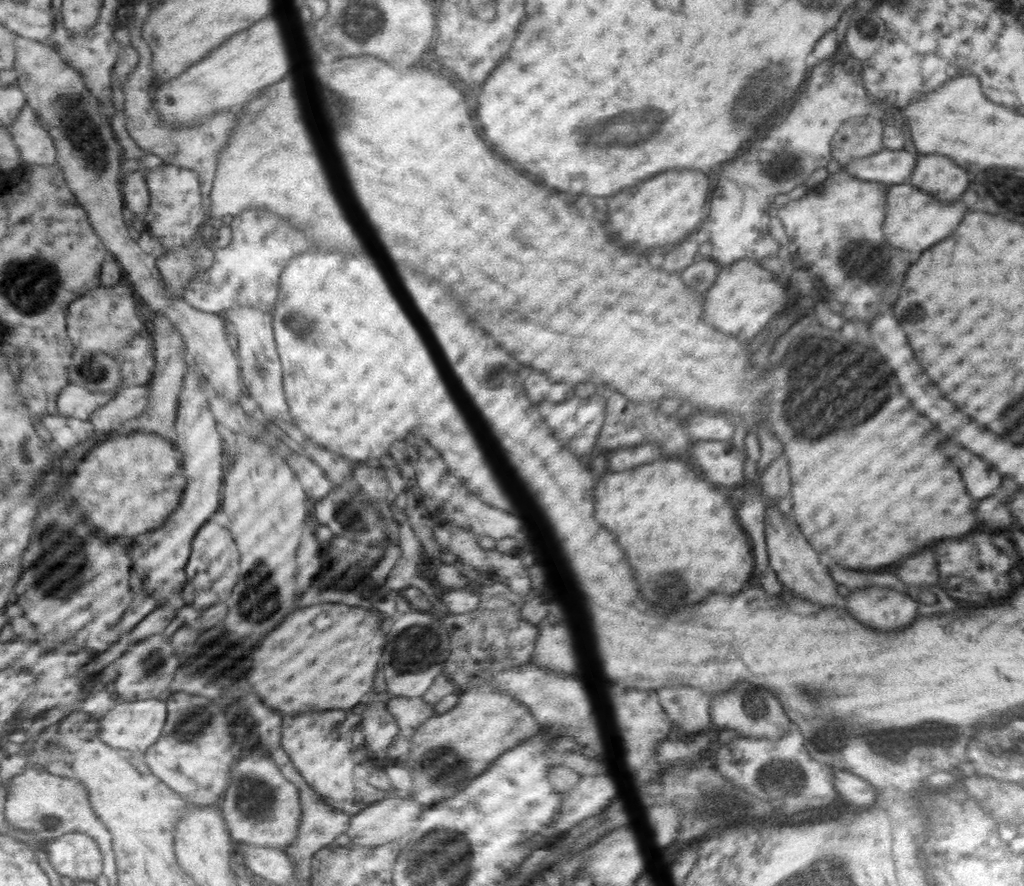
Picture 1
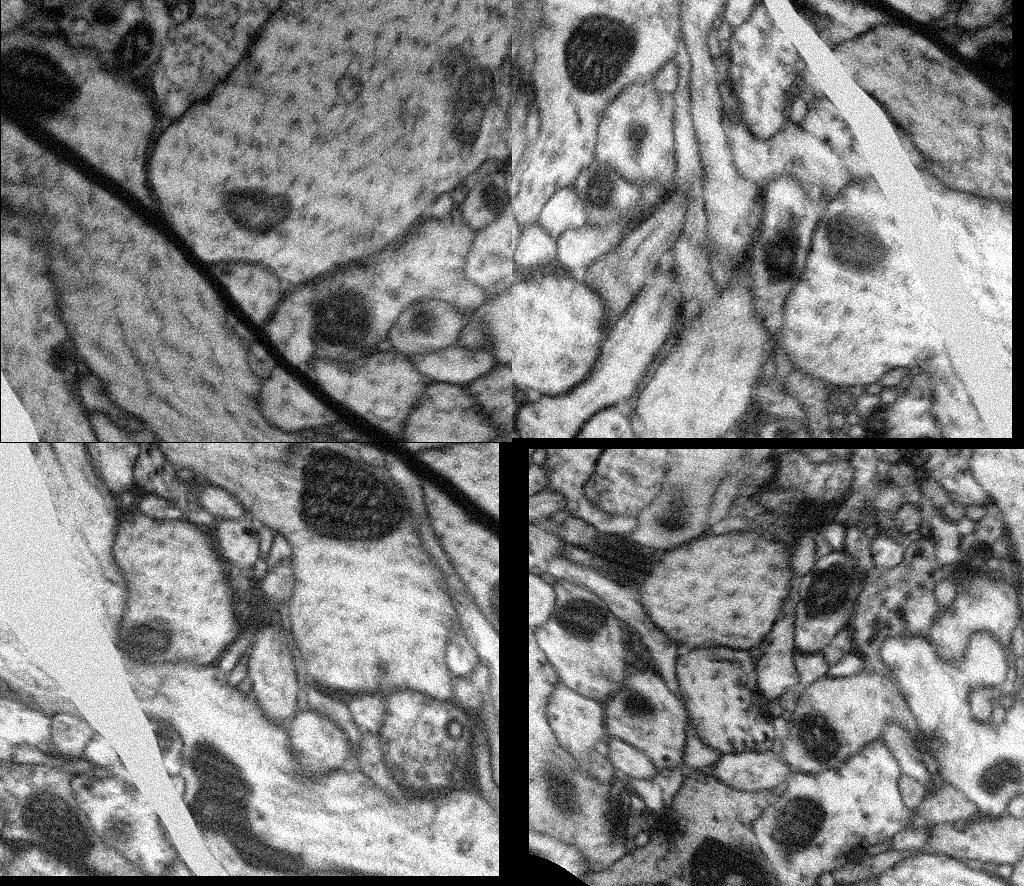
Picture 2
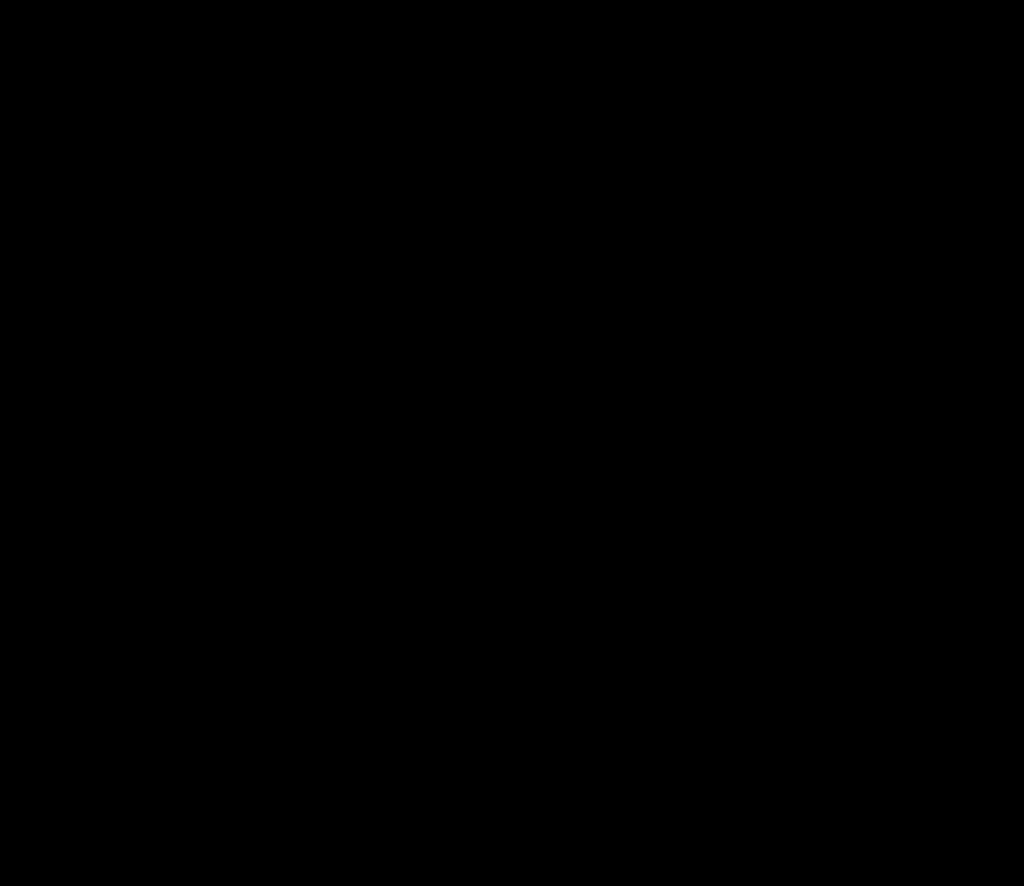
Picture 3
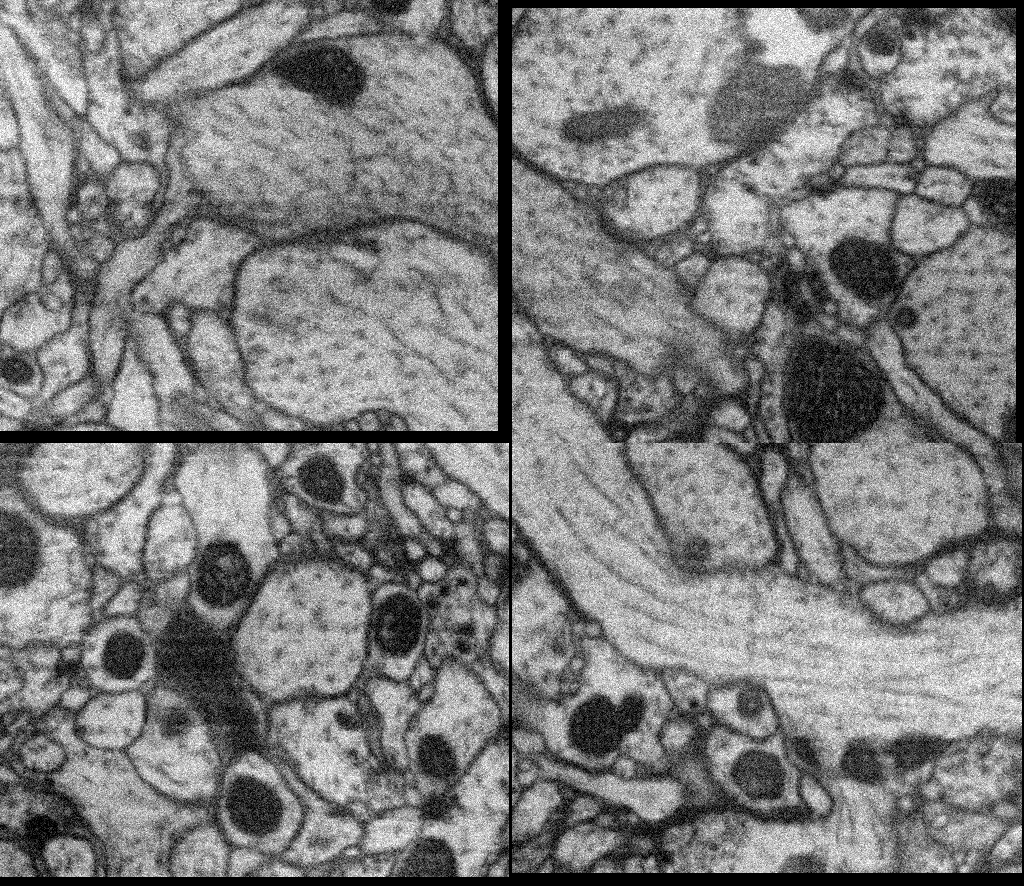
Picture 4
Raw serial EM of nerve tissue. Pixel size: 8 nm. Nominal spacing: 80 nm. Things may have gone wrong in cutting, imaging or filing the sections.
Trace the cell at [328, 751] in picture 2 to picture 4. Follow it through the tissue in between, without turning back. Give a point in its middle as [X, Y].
[899, 603]

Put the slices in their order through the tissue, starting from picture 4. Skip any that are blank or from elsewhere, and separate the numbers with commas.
4, 1, 2

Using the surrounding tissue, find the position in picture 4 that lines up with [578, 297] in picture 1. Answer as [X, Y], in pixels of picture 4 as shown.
[586, 280]

